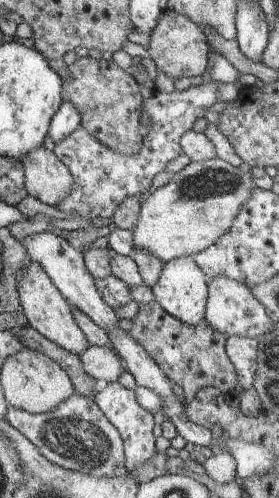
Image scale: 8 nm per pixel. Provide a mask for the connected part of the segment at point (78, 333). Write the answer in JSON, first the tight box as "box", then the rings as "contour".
{"box":[17,259,91,356],"contour":[[[27,259],[25,264],[27,267],[25,267],[23,275],[19,277],[17,287],[24,315],[28,321],[27,326],[36,329],[41,335],[49,338],[59,347],[80,356],[91,345],[86,335],[77,325],[69,303],[67,303],[59,289],[55,287],[47,272],[37,262]]]}

